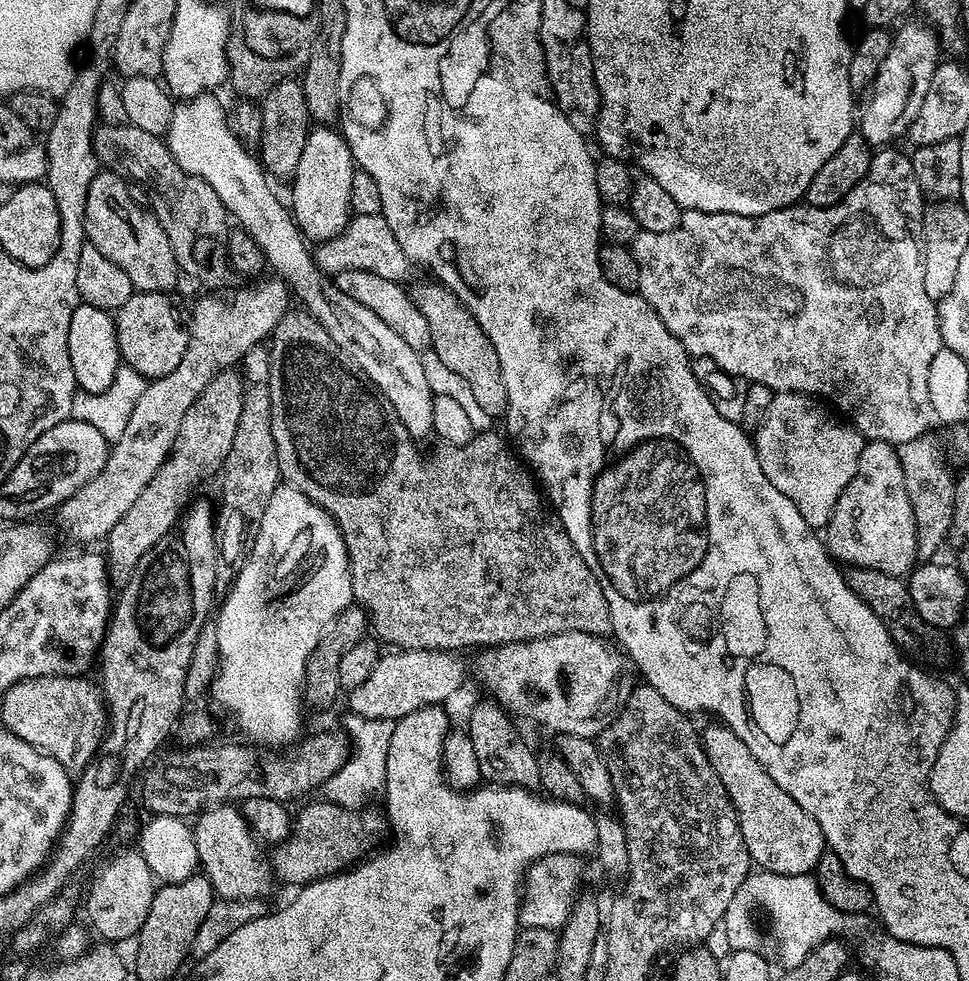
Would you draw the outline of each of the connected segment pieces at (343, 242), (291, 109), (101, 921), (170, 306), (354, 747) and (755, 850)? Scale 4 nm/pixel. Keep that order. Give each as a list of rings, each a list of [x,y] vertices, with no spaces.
[[[382,214],[353,215],[337,236],[319,241],[315,245],[314,259],[320,271],[328,278],[334,278],[340,272],[362,270],[378,274],[378,278],[390,278],[397,282],[408,282],[413,279],[412,260],[402,250],[402,246],[398,246],[398,238],[394,238],[394,230],[390,230]]]
[[[289,78],[278,82],[259,101],[260,117],[262,118],[262,130],[258,154],[264,171],[273,181],[291,182],[298,174],[298,162],[302,158],[302,149],[306,147],[306,138],[310,131],[310,117],[306,106],[306,94],[303,83],[299,79]]]
[[[139,851],[120,852],[113,860],[108,860],[96,872],[92,885],[88,888],[88,920],[91,931],[101,936],[104,942],[117,942],[116,940],[128,940],[139,936],[142,930],[142,922],[146,922],[146,914],[150,914],[150,902],[154,898],[158,881],[153,876],[150,866],[146,866],[146,858],[140,856]]]
[[[136,292],[114,316],[121,361],[148,382],[170,374],[182,362],[186,342],[190,342],[189,317],[174,297],[167,292]]]
[[[347,713],[342,725],[347,734],[351,750],[349,758],[338,771],[322,785],[323,796],[329,803],[340,804],[353,810],[365,807],[375,793],[383,789],[385,782],[386,754],[389,753],[391,735],[394,734],[395,720],[368,719]]]
[[[712,722],[708,729],[703,729],[702,743],[704,753],[710,758],[710,766],[722,778],[726,794],[736,807],[736,817],[746,842],[746,850],[752,855],[752,863],[757,869],[786,874],[787,876],[806,876],[817,871],[817,864],[826,853],[824,835],[814,818],[782,790],[766,774],[762,762],[750,754],[750,746],[734,734],[723,722]]]

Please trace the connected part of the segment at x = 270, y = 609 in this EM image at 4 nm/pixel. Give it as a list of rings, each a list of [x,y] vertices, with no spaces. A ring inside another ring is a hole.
[[[281,483],[271,495],[270,502],[267,503],[266,514],[262,517],[261,528],[257,530],[257,538],[252,549],[249,550],[248,558],[240,565],[240,572],[223,597],[224,605],[219,605],[218,615],[214,620],[214,627],[218,634],[218,646],[216,655],[218,657],[218,671],[212,679],[210,697],[236,723],[236,728],[241,732],[243,739],[252,746],[265,746],[269,744],[269,749],[276,750],[279,744],[292,746],[301,739],[302,731],[300,727],[304,724],[304,708],[306,709],[306,677],[308,674],[308,659],[314,654],[314,646],[324,637],[324,632],[328,629],[332,619],[342,610],[346,610],[353,603],[352,575],[350,574],[350,562],[348,561],[348,551],[344,535],[340,533],[340,527],[336,525],[336,519],[326,510],[322,510],[302,490],[298,490],[292,484]]]

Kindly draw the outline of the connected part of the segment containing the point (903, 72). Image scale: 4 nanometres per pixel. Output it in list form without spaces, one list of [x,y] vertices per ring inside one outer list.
[[[924,22],[906,23],[895,29],[890,54],[886,54],[886,62],[882,62],[878,74],[872,79],[864,109],[858,112],[859,135],[873,146],[891,145],[907,133],[918,110],[922,110],[926,90],[930,90],[930,82],[942,60],[942,44],[937,33]]]

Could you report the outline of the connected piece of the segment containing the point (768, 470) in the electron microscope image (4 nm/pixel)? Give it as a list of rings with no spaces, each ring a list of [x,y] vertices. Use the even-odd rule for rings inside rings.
[[[778,392],[772,397],[770,410],[755,429],[754,443],[762,474],[766,474],[766,478],[770,478],[770,482],[774,482],[774,486],[778,486],[778,490],[782,490],[782,494],[786,494],[786,498],[798,506],[798,514],[802,514],[812,528],[827,529],[842,490],[850,486],[850,478],[854,478],[858,470],[858,458],[866,443],[860,431],[833,414],[829,405],[815,396],[805,396],[803,392]]]

